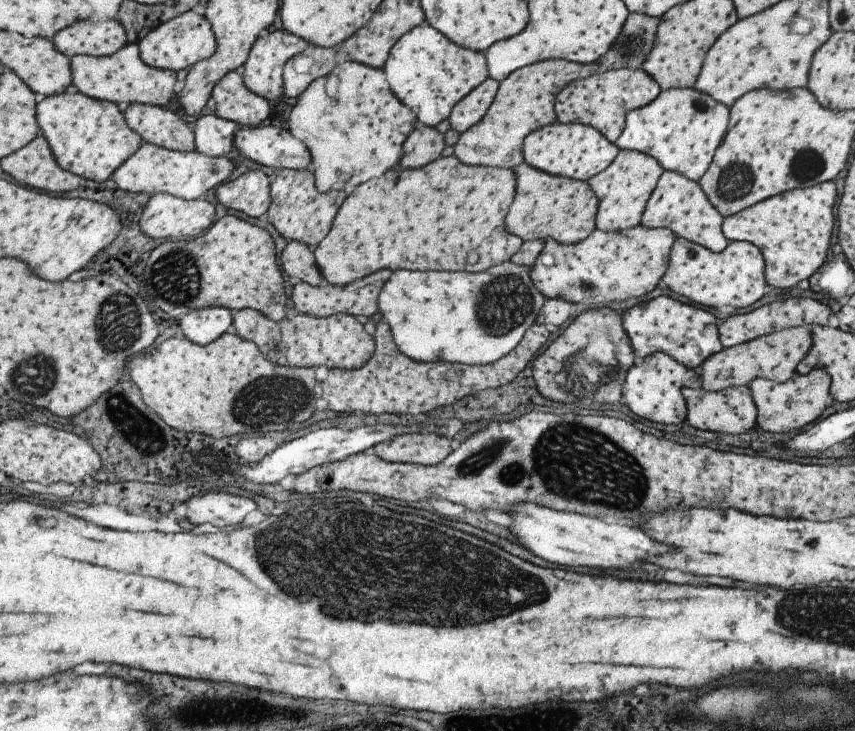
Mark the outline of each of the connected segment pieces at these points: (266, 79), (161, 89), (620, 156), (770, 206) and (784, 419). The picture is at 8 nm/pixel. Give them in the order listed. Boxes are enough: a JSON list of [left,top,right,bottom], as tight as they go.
[[241,30,309,100],[72,42,175,107],[587,150,663,231],[720,181,835,290],[748,369,830,432]]

